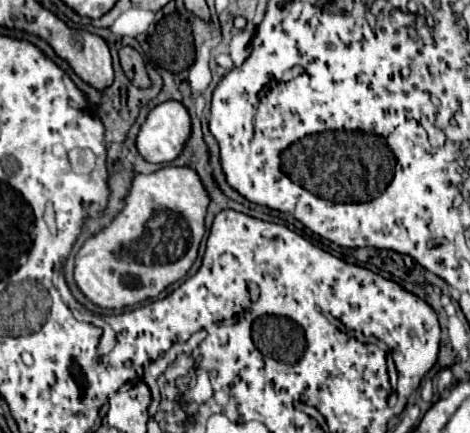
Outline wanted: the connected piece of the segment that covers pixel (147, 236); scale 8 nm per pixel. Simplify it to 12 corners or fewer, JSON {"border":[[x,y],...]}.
{"border":[[191,167],[135,175],[75,259],[99,307],[187,275],[209,193]]}

